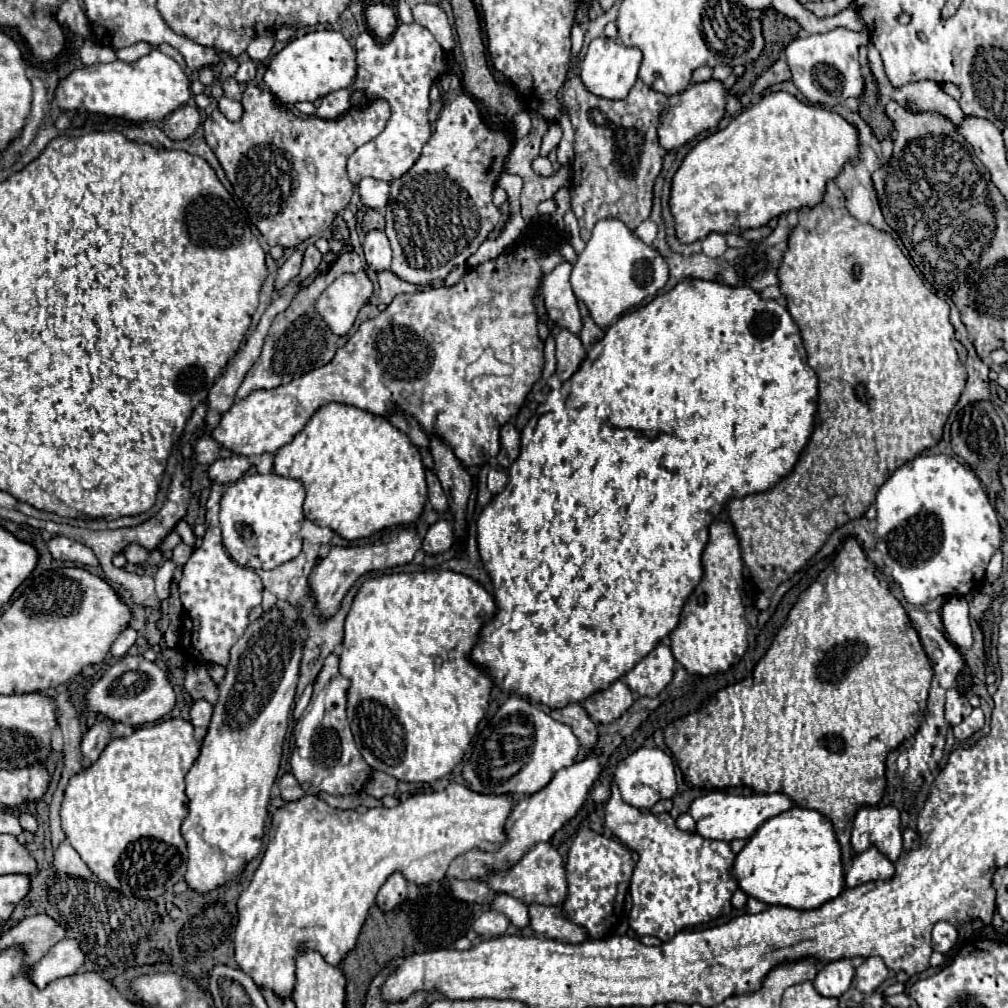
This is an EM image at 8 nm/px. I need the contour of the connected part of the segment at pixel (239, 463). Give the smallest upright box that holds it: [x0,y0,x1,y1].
[208,456,250,484]

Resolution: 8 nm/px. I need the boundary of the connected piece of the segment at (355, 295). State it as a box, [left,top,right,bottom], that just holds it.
[316,270,374,336]

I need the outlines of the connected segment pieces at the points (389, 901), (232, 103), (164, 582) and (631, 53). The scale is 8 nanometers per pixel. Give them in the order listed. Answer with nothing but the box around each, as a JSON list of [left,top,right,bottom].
[[376,872,408,912],[218,96,244,122],[154,560,174,600],[580,36,642,100]]

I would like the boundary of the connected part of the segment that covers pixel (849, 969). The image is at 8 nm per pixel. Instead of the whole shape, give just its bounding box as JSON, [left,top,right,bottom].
[814,958,854,998]

